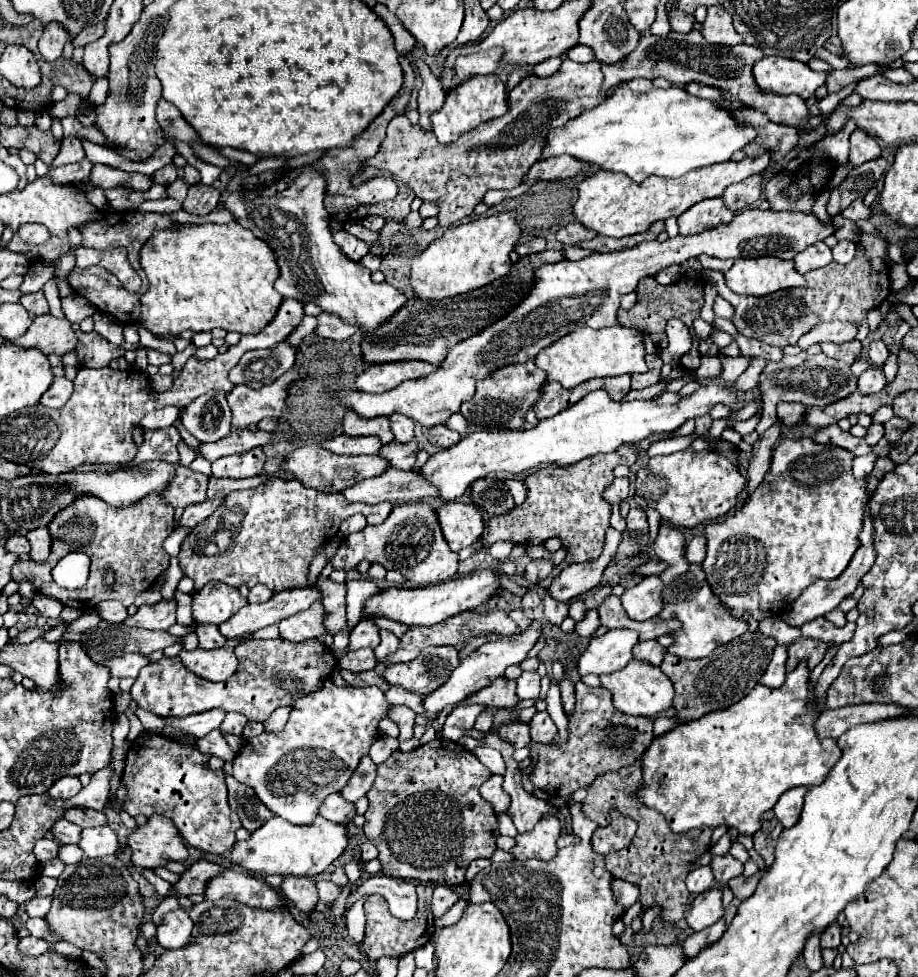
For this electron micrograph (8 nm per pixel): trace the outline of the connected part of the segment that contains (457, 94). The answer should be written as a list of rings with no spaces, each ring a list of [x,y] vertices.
[[[483,75],[483,77],[473,77],[465,83],[461,83],[455,91],[447,95],[445,105],[431,115],[433,123],[433,133],[441,143],[451,143],[457,141],[463,133],[479,127],[485,121],[491,121],[495,117],[501,117],[507,113],[507,89],[505,83],[497,75]]]

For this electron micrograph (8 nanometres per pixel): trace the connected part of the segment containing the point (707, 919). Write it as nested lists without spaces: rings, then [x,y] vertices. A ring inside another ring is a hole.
[[[709,889],[709,891],[697,895],[691,901],[689,911],[685,915],[685,921],[693,931],[701,931],[701,929],[713,925],[719,917],[723,917],[721,891],[719,889]]]

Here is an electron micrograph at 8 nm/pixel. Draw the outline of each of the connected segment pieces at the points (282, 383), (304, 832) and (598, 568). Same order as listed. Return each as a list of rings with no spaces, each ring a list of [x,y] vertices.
[[[299,363],[291,373],[279,377],[271,385],[261,389],[251,389],[247,385],[235,385],[229,397],[229,407],[233,413],[231,419],[231,433],[239,429],[247,429],[249,425],[259,423],[265,417],[279,419],[287,411],[287,389],[291,389],[291,381],[299,377]]]
[[[321,815],[311,825],[291,825],[281,817],[269,819],[249,839],[237,841],[231,849],[229,863],[241,867],[247,873],[267,873],[267,875],[295,875],[295,877],[315,877],[323,873],[345,849],[347,831],[345,825],[331,823]]]
[[[609,527],[607,533],[605,533],[605,545],[603,545],[603,553],[599,555],[599,559],[585,561],[585,563],[575,563],[575,565],[565,567],[553,579],[553,583],[549,587],[551,595],[559,601],[571,601],[571,599],[587,593],[589,589],[597,587],[605,567],[609,565],[615,549],[619,545],[619,541],[621,541],[621,533],[613,527]]]

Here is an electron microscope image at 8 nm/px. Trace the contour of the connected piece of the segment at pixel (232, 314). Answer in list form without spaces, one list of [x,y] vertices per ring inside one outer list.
[[[205,223],[205,225],[179,225],[175,229],[157,229],[151,239],[147,241],[147,245],[143,245],[141,249],[141,267],[149,279],[149,291],[145,295],[141,295],[141,319],[139,323],[149,329],[151,333],[175,333],[179,335],[185,329],[193,329],[193,331],[211,331],[211,327],[221,327],[227,331],[239,331],[239,333],[259,333],[277,313],[283,297],[273,289],[273,281],[279,277],[279,267],[275,263],[275,255],[269,249],[267,243],[263,243],[261,239],[257,239],[249,229],[241,227],[239,223],[231,223],[231,225],[215,225],[215,223]]]

